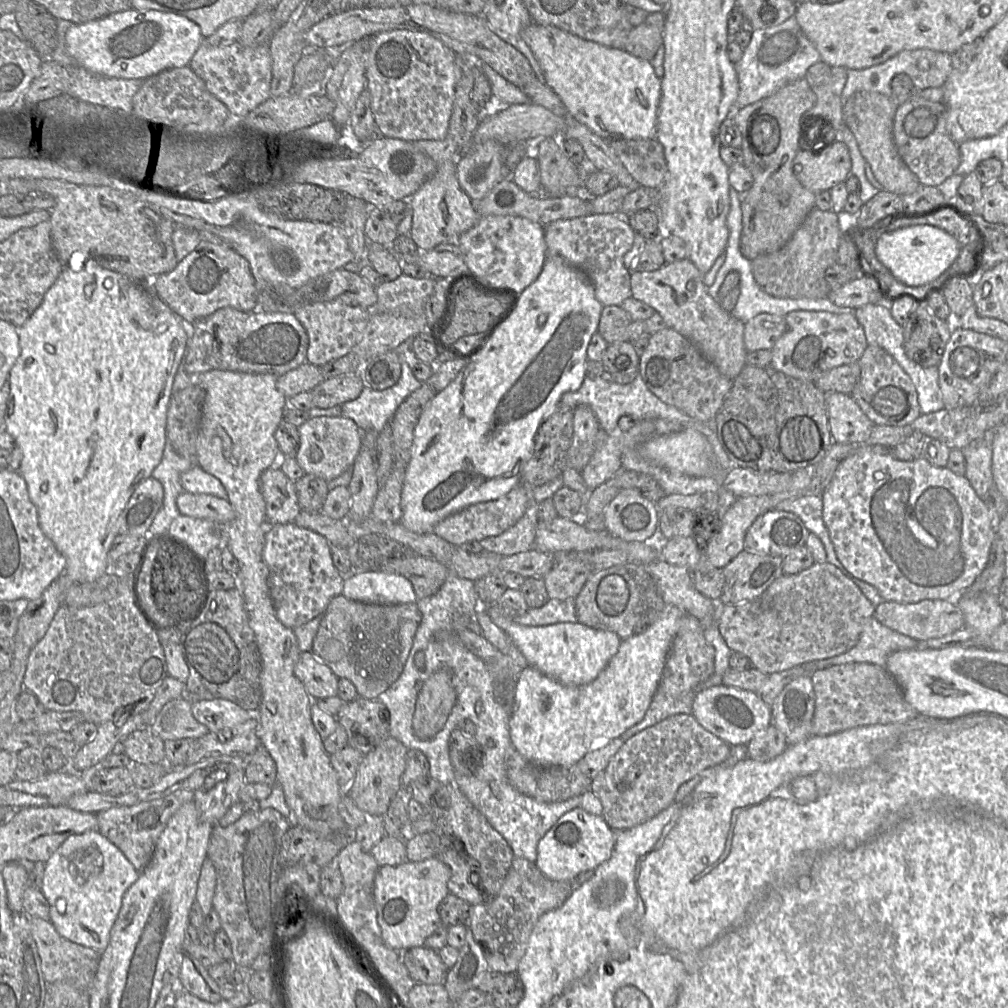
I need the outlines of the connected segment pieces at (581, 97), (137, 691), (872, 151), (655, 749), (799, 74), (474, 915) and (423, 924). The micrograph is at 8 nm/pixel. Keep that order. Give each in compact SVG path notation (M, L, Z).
M534 22L521 31L521 37L536 57L547 86L556 93L568 113L578 122L607 141L655 137L661 79L656 76L649 61L639 59L623 49L606 47L560 28Z
M129 586L128 591L123 591L117 597L98 603L94 606L60 606L45 636L31 649L24 677L24 690L33 693L48 711L78 711L83 714L86 722L90 722L99 726L100 724L107 721L113 721L115 723L124 722L130 716L141 714L142 712L146 711L152 702L157 689L160 687L167 676L168 667L164 649L160 642L158 633L147 624L145 619L136 608Z
M858 91L842 105L843 123L856 138L859 150L871 166L872 172L884 190L899 196L915 192L920 187L918 177L909 169L899 155L893 139L894 117L898 105L881 93Z
M677 714L626 741L608 766L592 780L591 792L601 801L602 817L614 831L634 828L675 802L678 788L701 771L722 763L731 746L704 729L692 714Z
M795 16L771 28L752 30L743 57L734 64L739 83L735 106L745 107L771 96L786 84L804 78L807 70L820 61L820 53L805 36Z
M511 868L492 902L470 905L467 927L483 951L489 971L515 973L540 917L562 906L572 892L570 881L531 882Z
M437 857L419 862L406 861L397 866L380 866L378 868L374 878L373 899L381 937L387 946L403 953L410 948L424 945L425 939L442 924L438 906L443 898L450 893L447 887L450 877L451 869Z

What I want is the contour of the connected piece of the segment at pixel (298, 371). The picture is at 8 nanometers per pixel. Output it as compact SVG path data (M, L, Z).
M305 362L297 368L277 377L276 387L286 397L294 396L300 392L309 392L324 381L320 368Z

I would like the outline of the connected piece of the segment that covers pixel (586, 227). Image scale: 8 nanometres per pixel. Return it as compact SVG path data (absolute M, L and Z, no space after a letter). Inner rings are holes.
M588 214L584 217L556 220L545 227L547 255L559 255L589 277L596 299L603 306L620 306L632 296L631 272L624 266L624 255L631 249L635 231L618 214Z

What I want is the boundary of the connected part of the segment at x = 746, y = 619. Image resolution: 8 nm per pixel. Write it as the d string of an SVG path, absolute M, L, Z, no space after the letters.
M814 563L800 573L783 574L754 600L738 604L718 602L718 628L732 651L745 655L754 668L770 675L847 652L858 642L864 625L874 616L874 609L859 587L836 566Z

